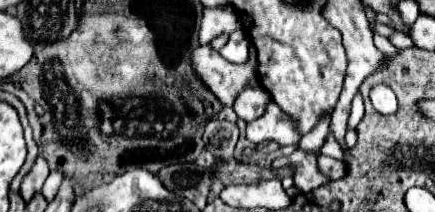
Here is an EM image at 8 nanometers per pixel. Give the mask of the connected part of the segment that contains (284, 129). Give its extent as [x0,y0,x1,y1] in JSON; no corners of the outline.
[246,101,301,146]

